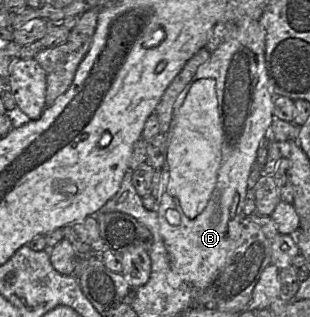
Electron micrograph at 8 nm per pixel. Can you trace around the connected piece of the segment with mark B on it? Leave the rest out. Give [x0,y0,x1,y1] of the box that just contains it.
[157,17,274,289]

